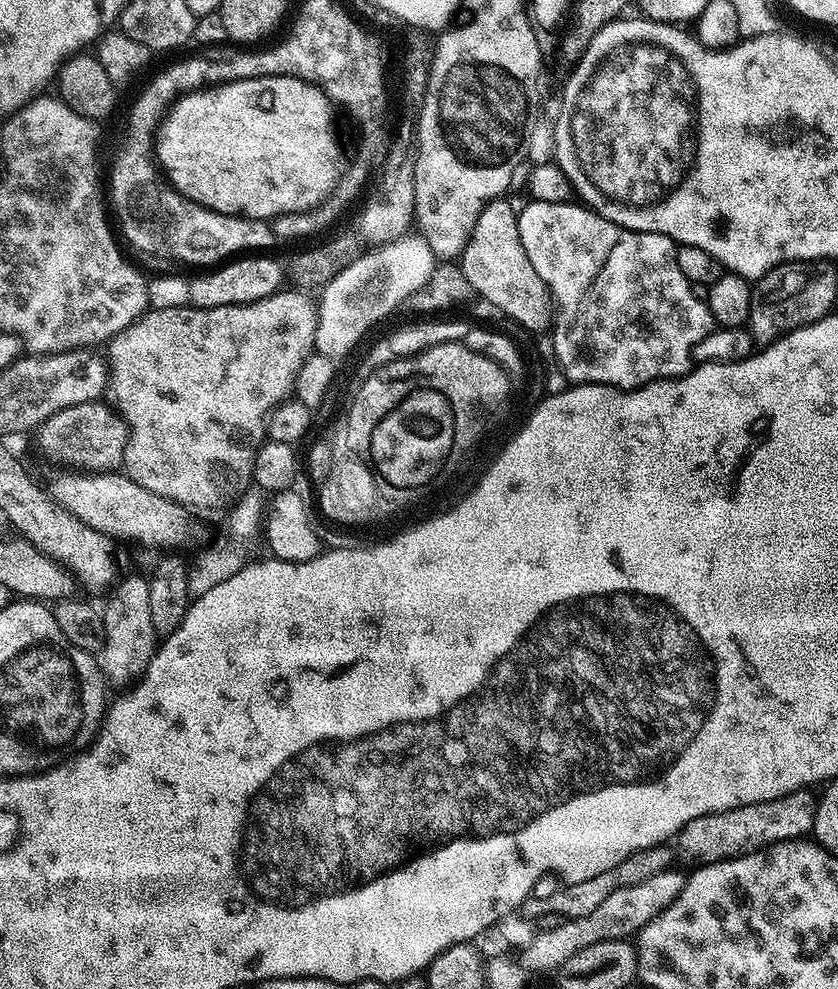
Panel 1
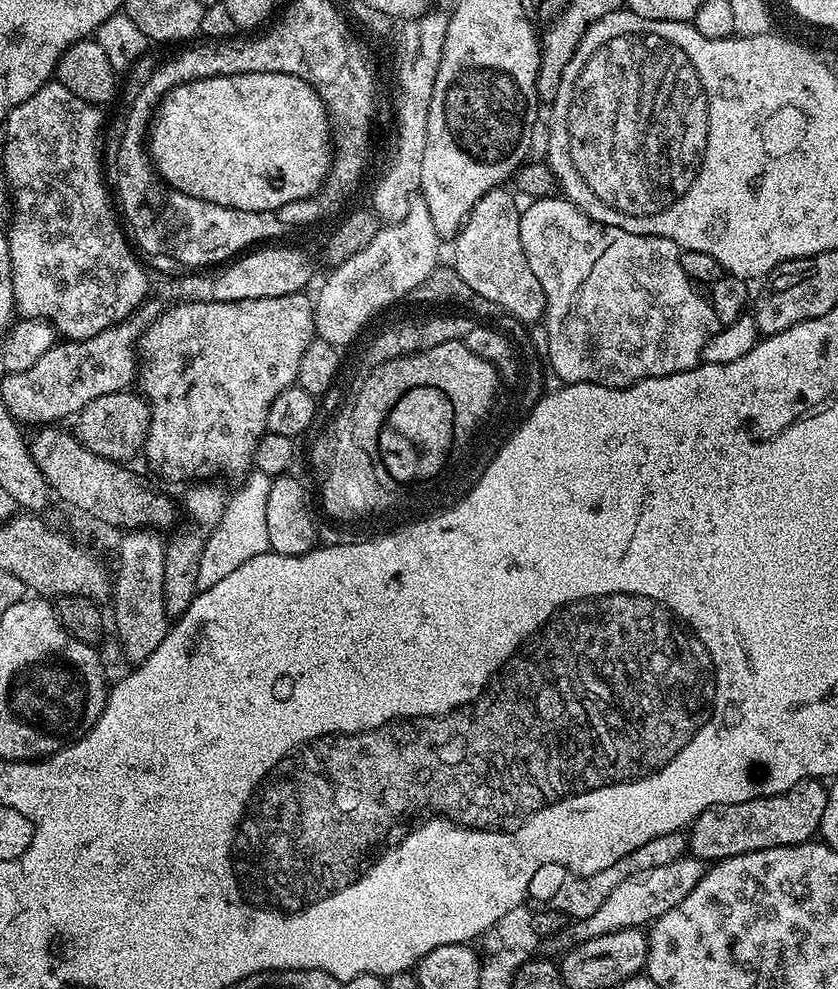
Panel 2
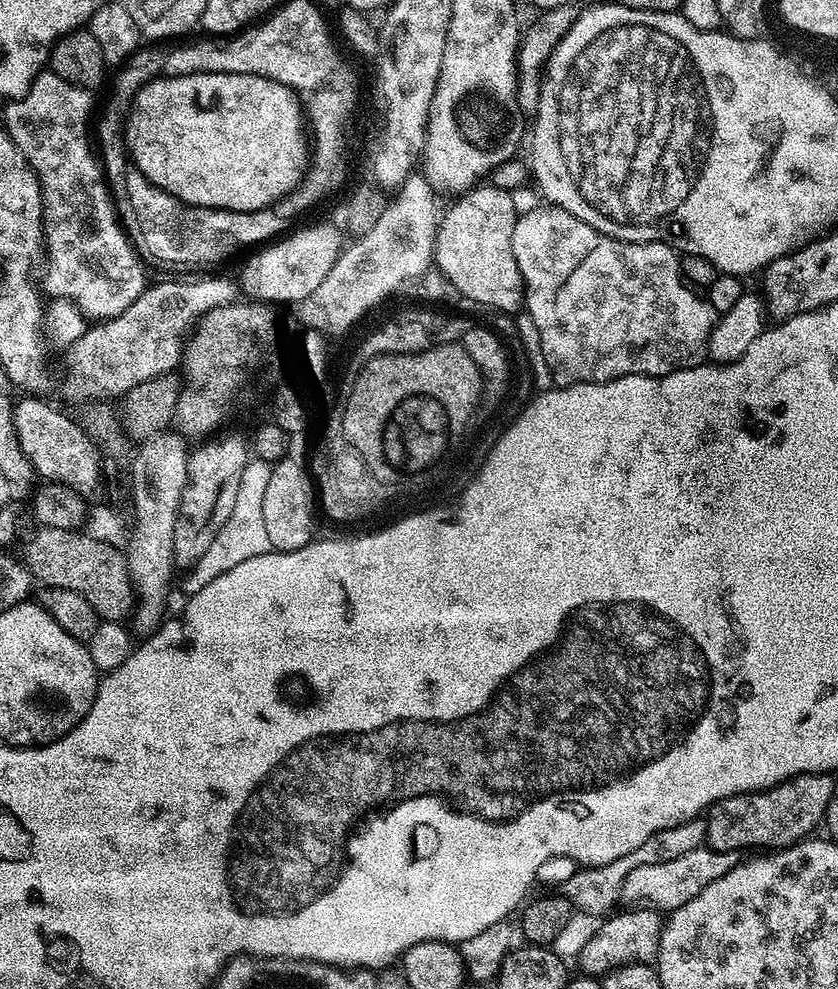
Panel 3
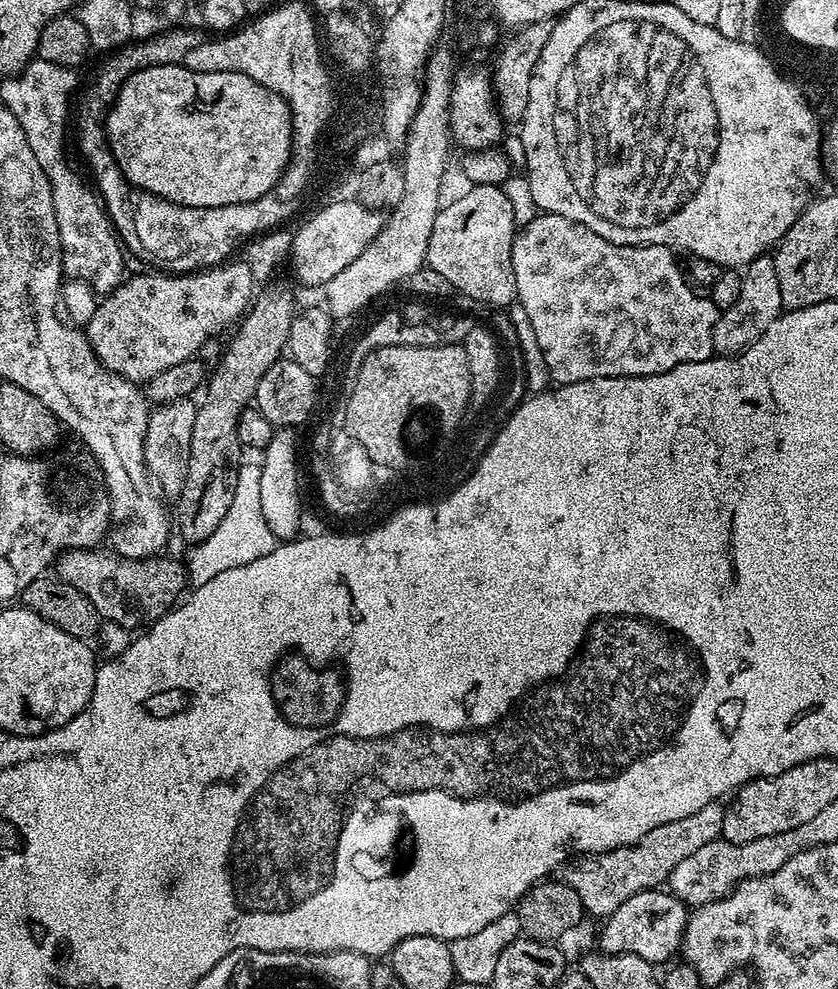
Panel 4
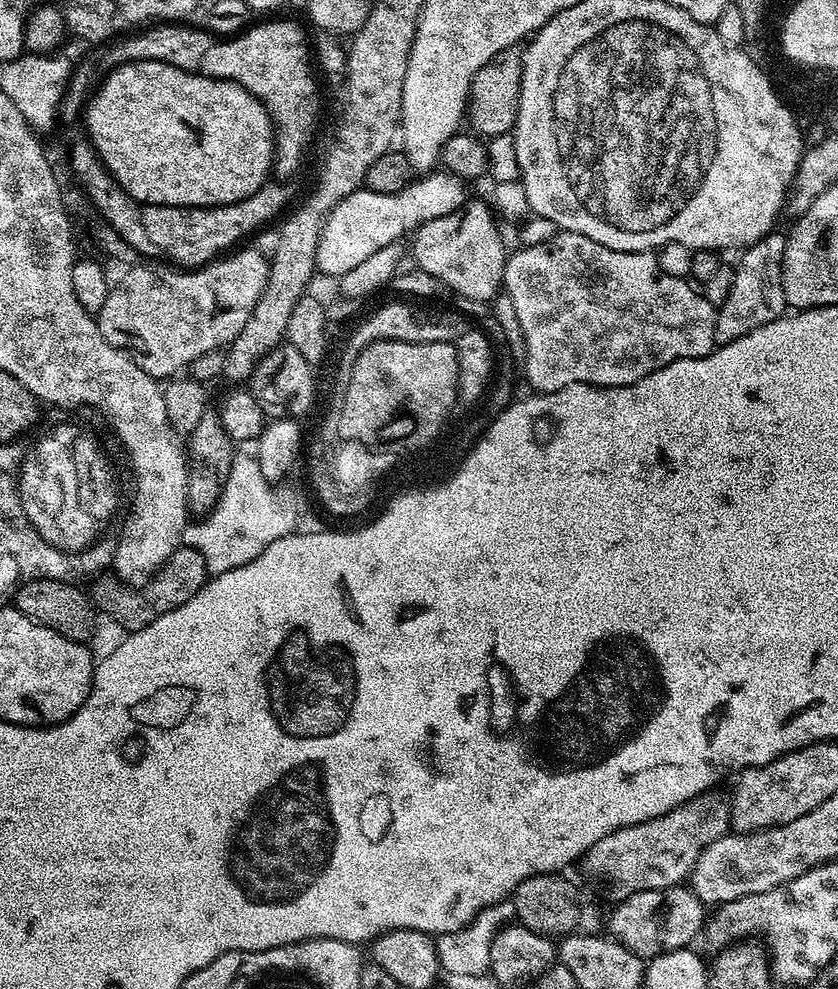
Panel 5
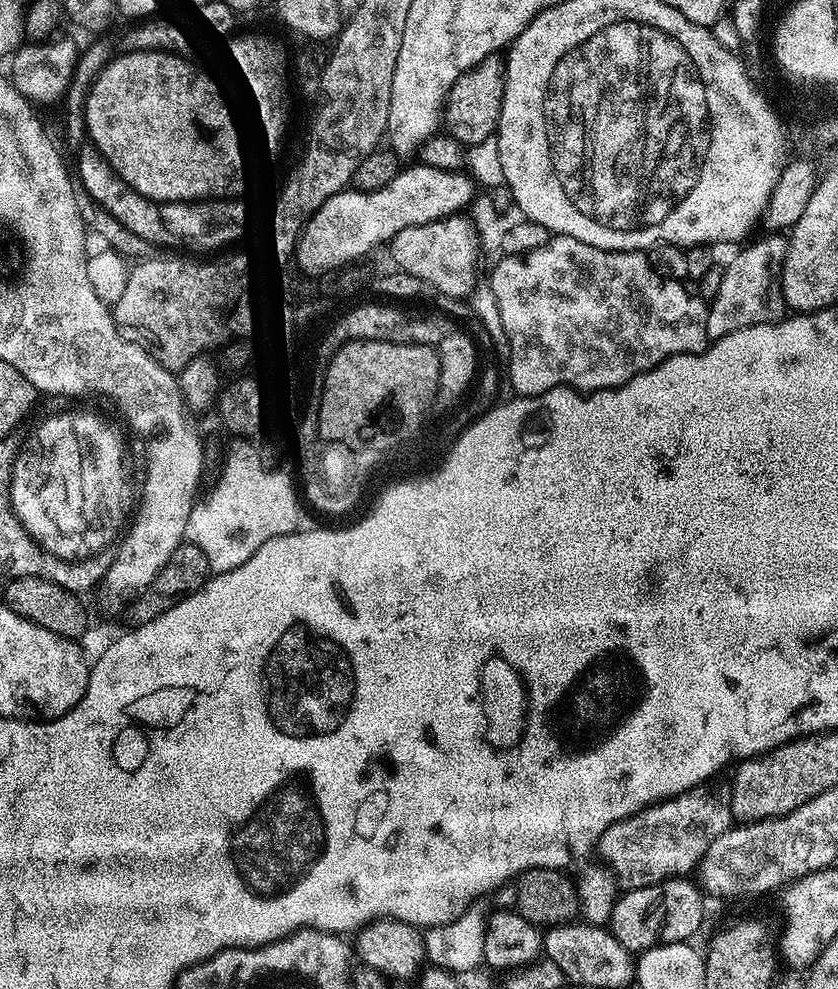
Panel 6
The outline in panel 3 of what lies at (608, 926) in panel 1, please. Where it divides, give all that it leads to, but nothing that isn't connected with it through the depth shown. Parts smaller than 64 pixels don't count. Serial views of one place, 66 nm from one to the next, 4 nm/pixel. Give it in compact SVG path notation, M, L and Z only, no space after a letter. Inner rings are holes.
M701 846L690 850L690 854L682 854L670 862L658 862L654 866L638 866L638 870L632 870L626 876L626 882L622 884L620 891L620 900L628 906L651 906L663 913L670 914L678 906L686 906L686 902L690 902L690 898L702 894L702 890L706 890L706 886L710 886L710 882L722 878L722 874L726 874L737 862L738 856L735 852L719 852L713 848Z

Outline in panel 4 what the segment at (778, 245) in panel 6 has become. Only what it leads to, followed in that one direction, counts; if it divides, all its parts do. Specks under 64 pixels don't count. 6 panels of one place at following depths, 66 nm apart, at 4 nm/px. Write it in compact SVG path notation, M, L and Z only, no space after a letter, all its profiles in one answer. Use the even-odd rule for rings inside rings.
M765 254L750 261L743 269L740 281L742 292L738 294L738 302L721 311L712 331L712 351L721 356L736 356L744 352L754 341L762 338L766 330L770 330L784 308L771 255Z

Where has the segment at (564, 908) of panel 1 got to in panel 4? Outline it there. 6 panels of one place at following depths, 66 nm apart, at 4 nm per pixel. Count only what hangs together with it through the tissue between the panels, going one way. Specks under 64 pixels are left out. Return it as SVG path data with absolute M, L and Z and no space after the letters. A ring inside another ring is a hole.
M713 802L702 806L698 814L690 814L690 818L678 818L678 822L666 822L666 826L654 826L650 834L646 834L637 844L627 844L625 848L611 848L608 852L594 852L591 854L580 854L576 860L565 863L562 868L562 879L570 886L570 890L578 890L578 898L582 898L582 906L589 917L600 916L607 918L630 898L639 892L656 890L667 881L668 875L682 862L689 854L695 854L706 842L714 842L721 839L722 818L724 817L725 805L720 802Z

